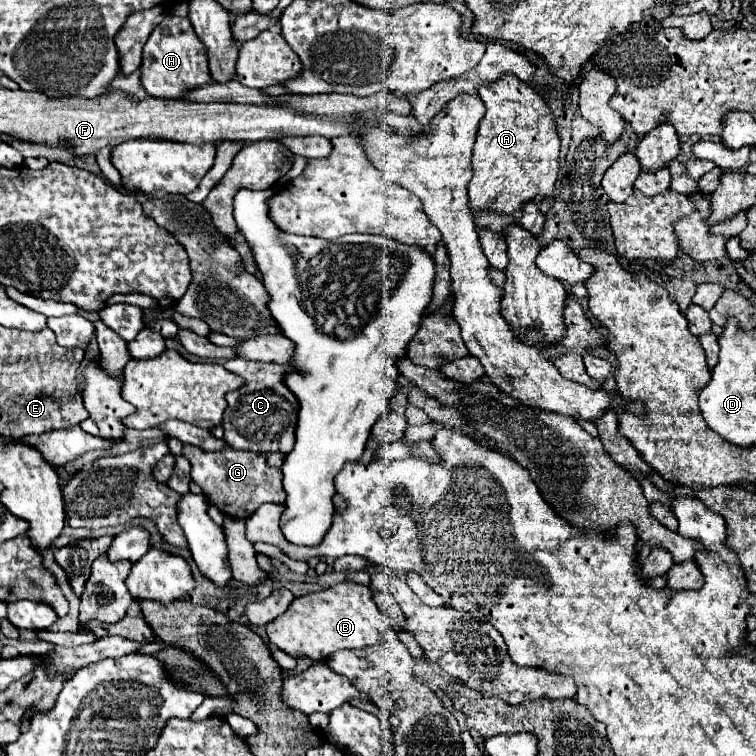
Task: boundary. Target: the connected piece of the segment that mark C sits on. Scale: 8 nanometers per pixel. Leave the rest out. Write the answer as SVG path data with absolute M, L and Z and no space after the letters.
M233 357L224 367L243 377L247 383L239 391L227 393L227 411L223 415L225 439L233 449L245 449L255 453L289 453L295 441L295 425L299 413L297 397L283 383L283 367L275 363L259 363L247 361L241 357Z

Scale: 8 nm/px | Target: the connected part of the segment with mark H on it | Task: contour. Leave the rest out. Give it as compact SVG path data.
M167 15L151 33L143 47L141 83L151 97L159 99L183 99L185 93L197 89L199 85L211 83L211 71L207 65L207 51L193 31L189 19L177 15Z

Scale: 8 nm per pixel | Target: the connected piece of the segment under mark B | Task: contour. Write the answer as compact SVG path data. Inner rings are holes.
M341 581L339 585L293 599L289 609L275 621L265 625L269 643L291 657L307 657L311 661L327 661L339 649L363 649L379 643L389 629L387 619L379 613L371 589Z

